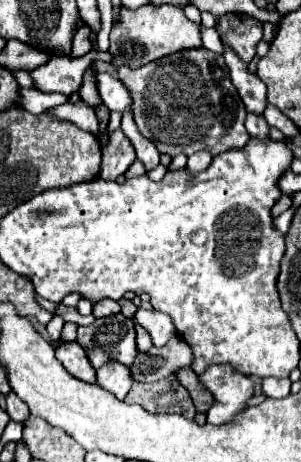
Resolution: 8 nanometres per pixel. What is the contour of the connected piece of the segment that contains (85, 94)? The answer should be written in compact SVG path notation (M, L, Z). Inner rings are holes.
M88 69L88 73L84 75L84 85L80 87L80 97L84 103L88 103L90 107L98 105L100 103L100 95L98 95L98 89L96 89L96 83L94 83L94 73L92 69Z

